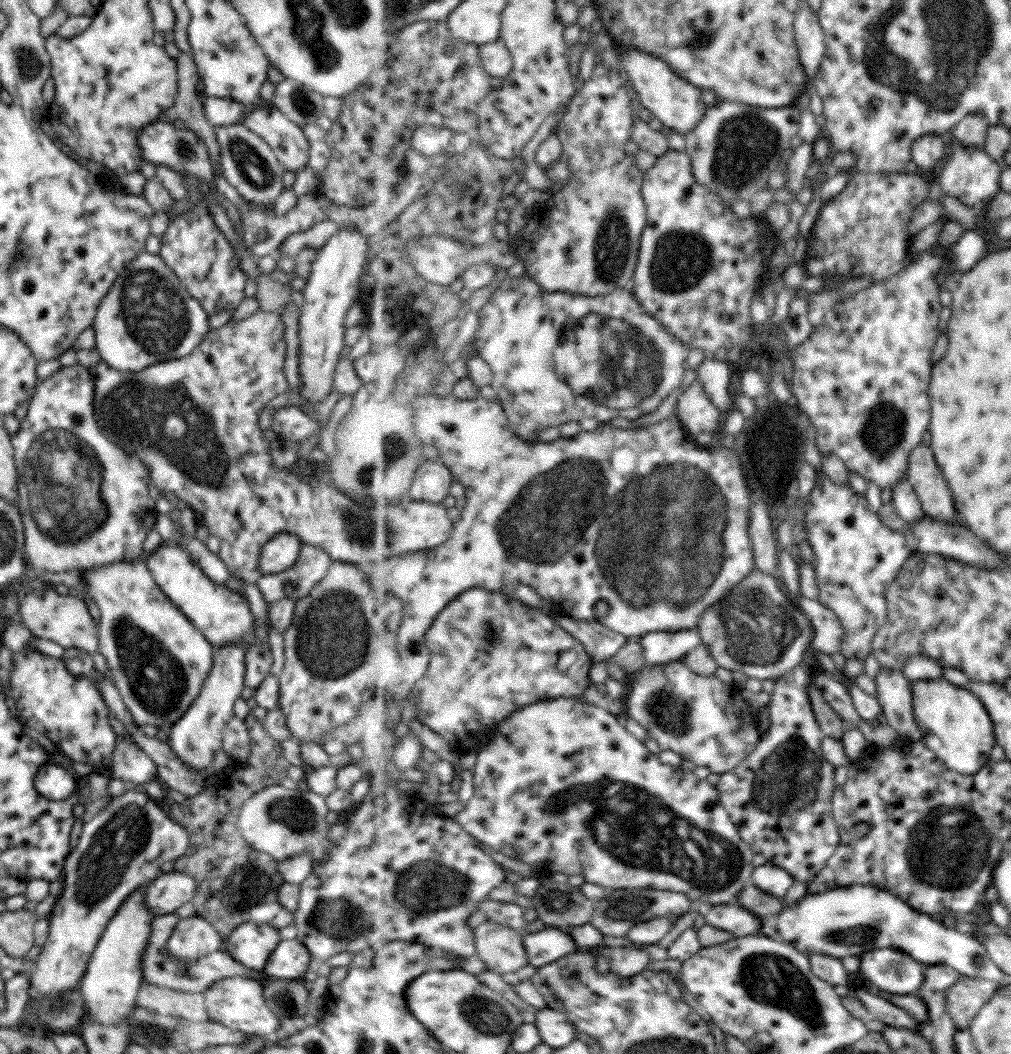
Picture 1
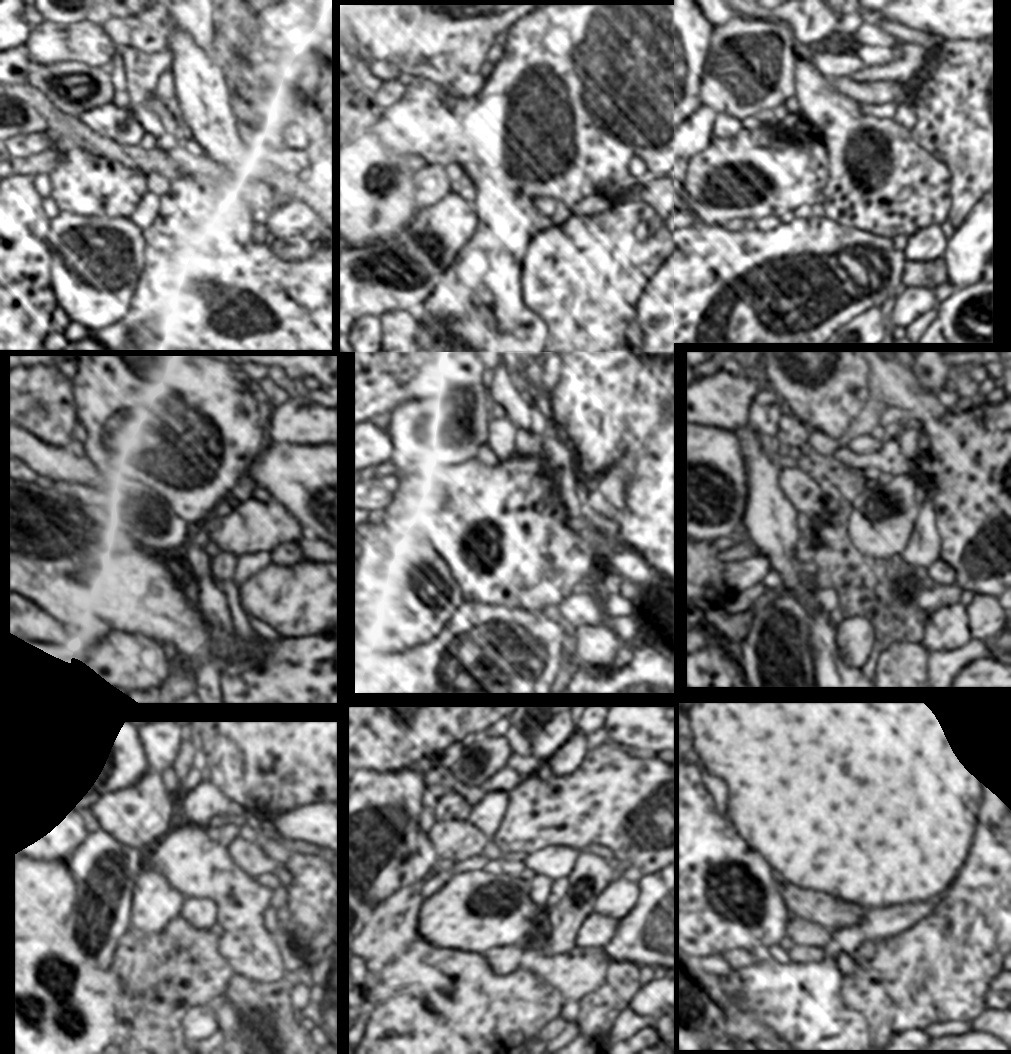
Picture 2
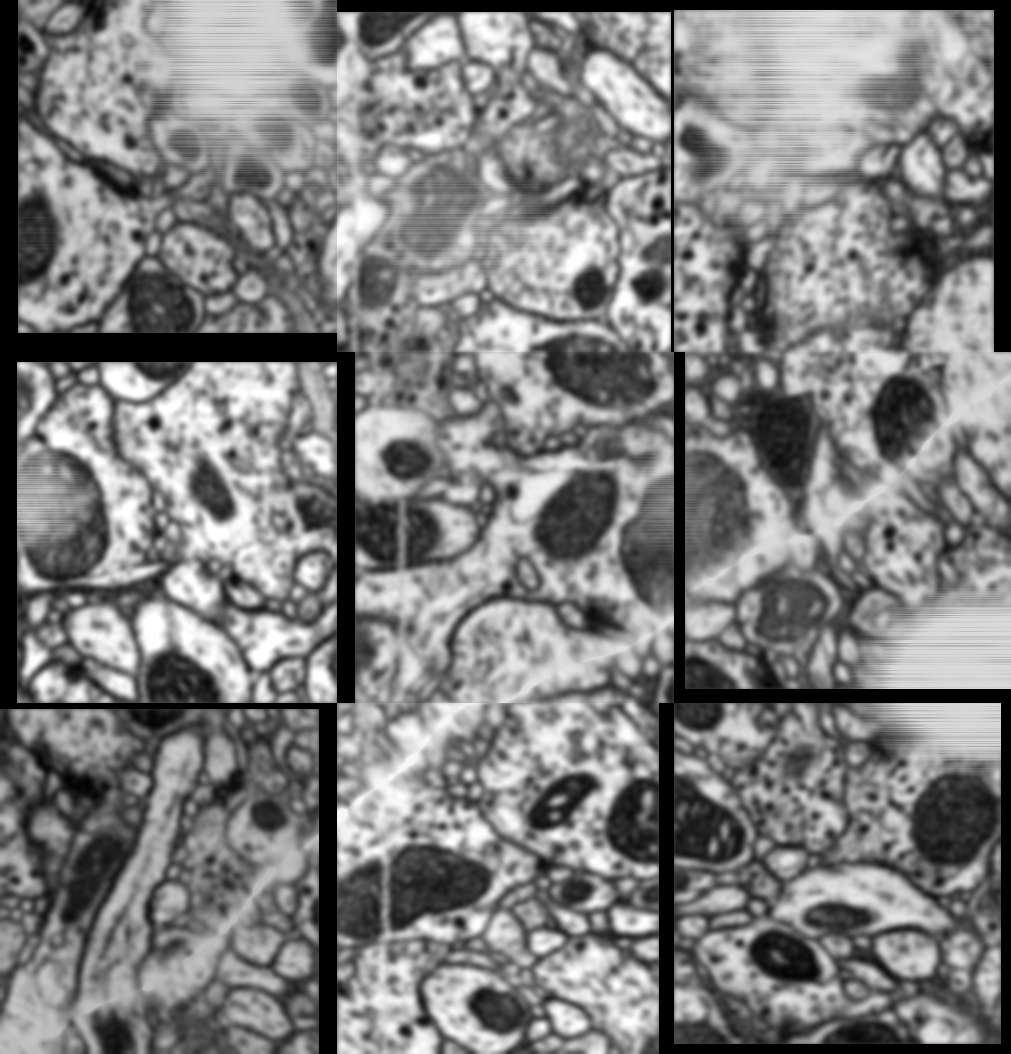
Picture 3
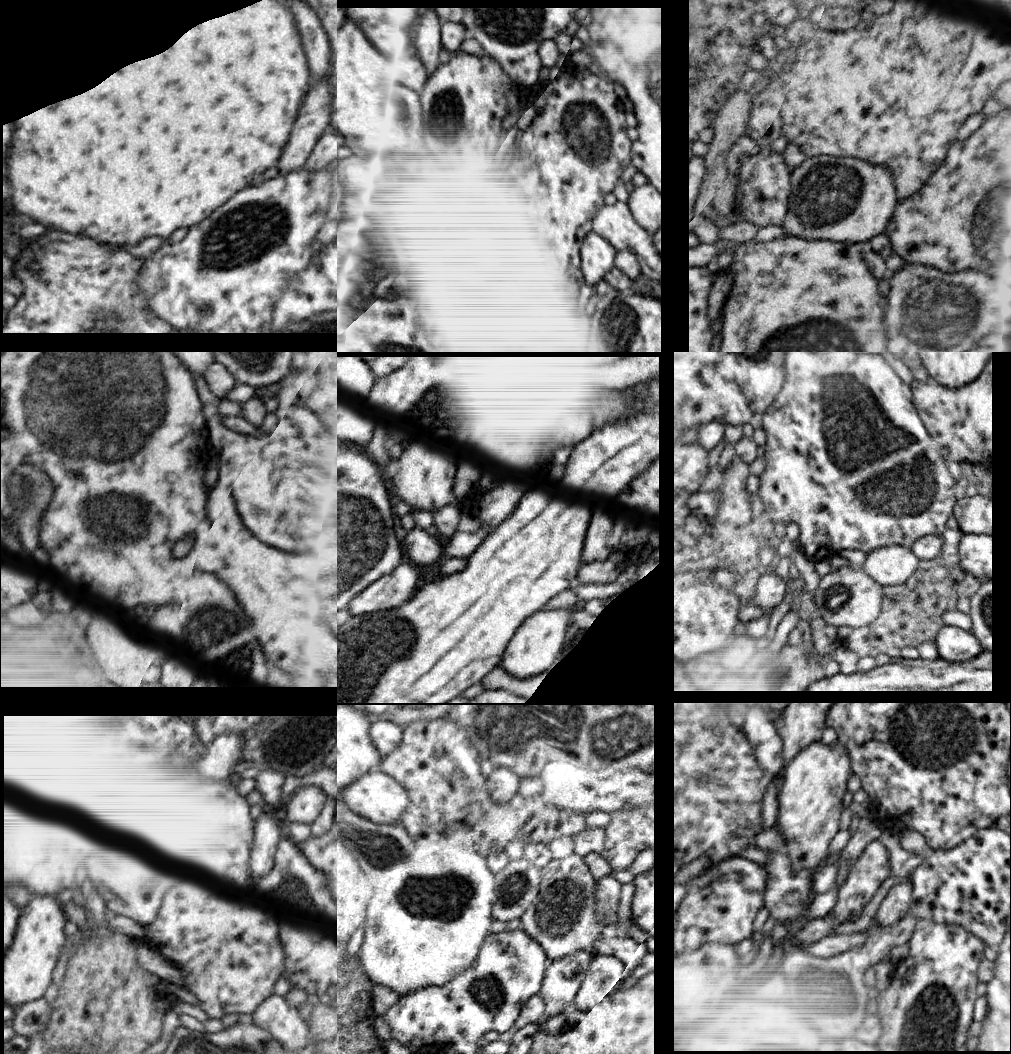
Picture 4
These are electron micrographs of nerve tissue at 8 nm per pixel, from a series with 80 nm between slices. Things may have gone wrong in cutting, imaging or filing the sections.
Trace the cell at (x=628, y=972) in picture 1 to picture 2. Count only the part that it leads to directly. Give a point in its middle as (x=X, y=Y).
(x=572, y=755)

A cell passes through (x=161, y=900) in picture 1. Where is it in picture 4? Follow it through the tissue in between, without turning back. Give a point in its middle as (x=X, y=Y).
(x=953, y=644)

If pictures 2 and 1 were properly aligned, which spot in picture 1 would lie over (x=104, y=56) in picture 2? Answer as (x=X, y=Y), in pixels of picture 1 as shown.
(x=296, y=171)

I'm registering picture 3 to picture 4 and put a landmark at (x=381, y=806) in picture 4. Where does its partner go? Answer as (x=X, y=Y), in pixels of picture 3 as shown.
(x=418, y=43)

